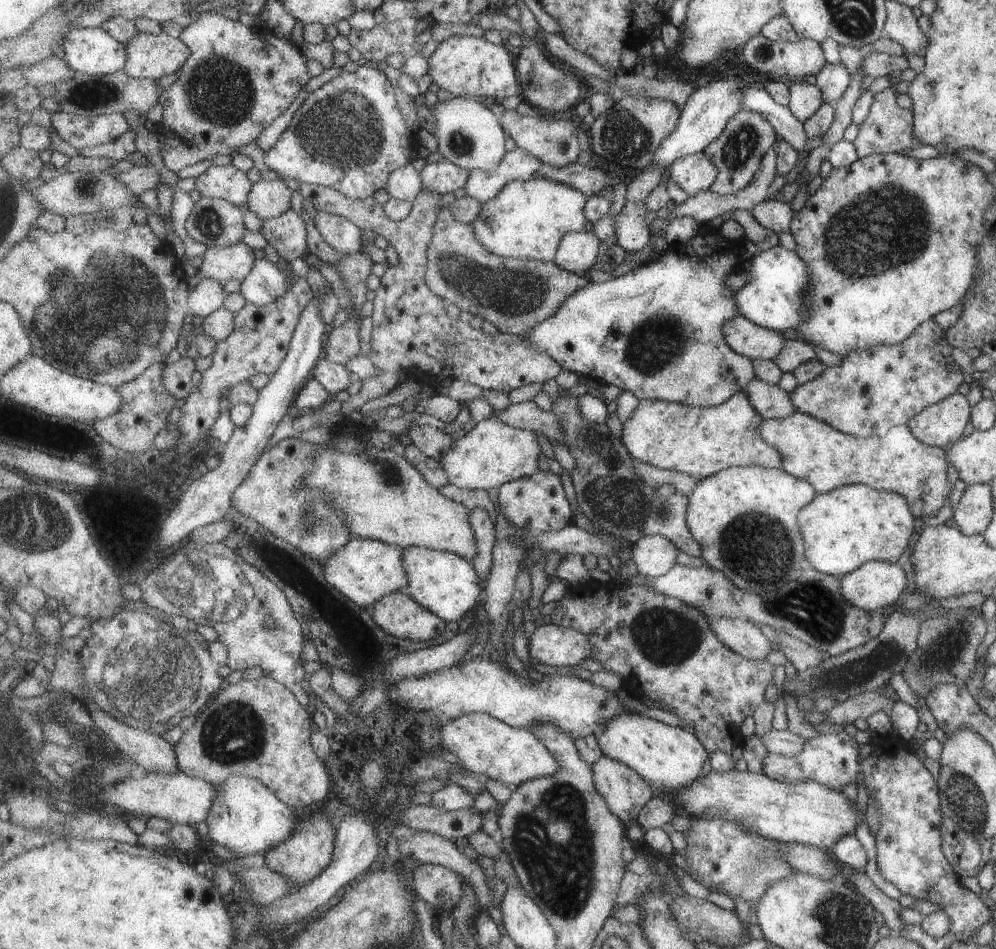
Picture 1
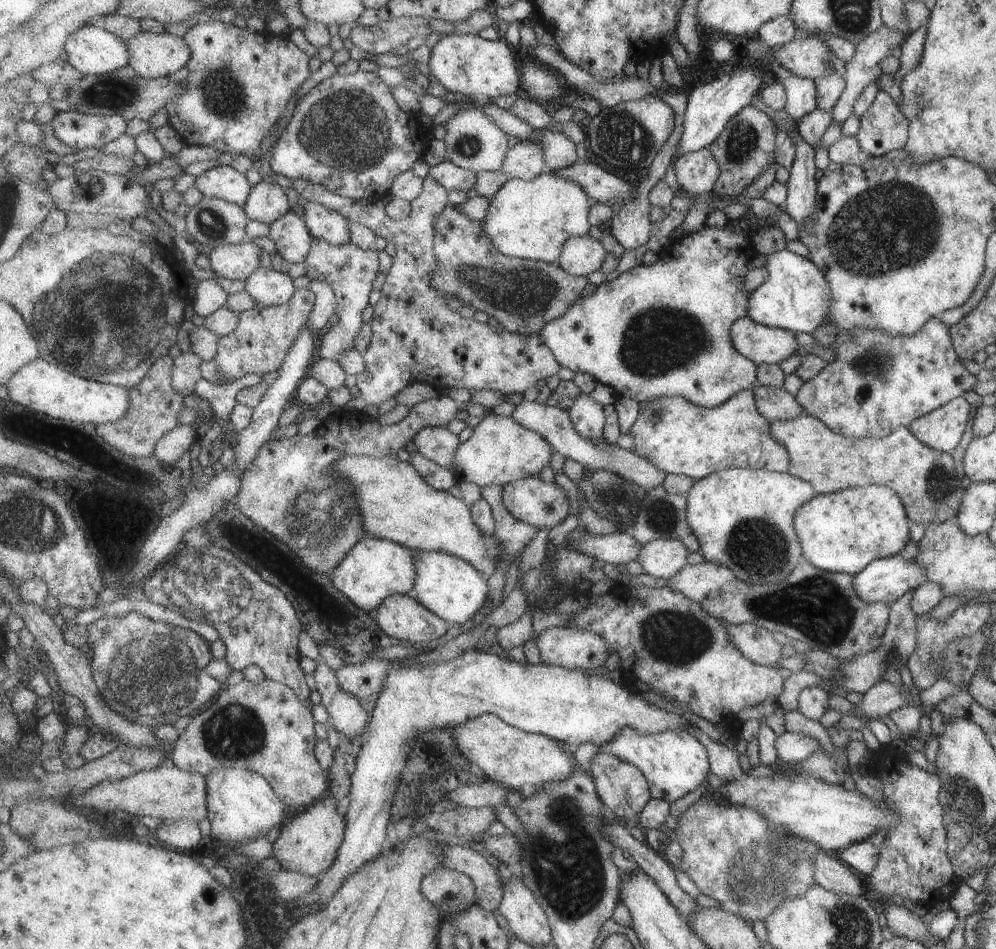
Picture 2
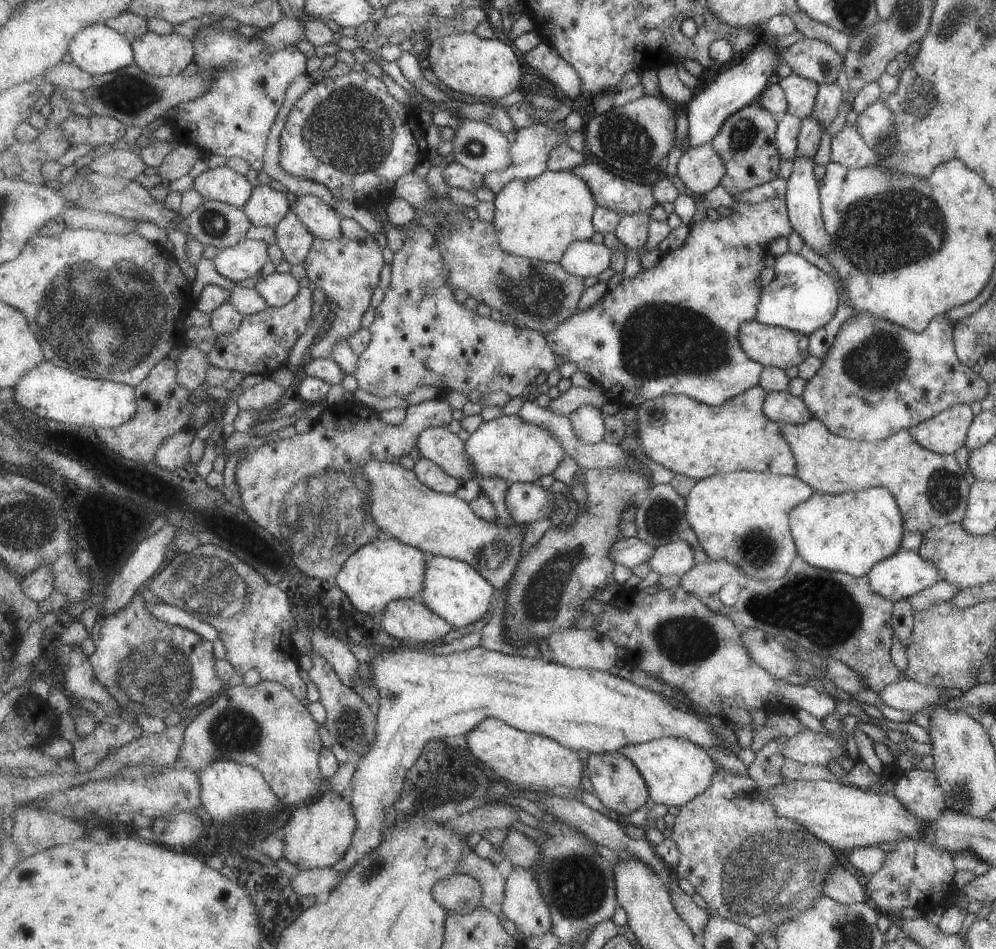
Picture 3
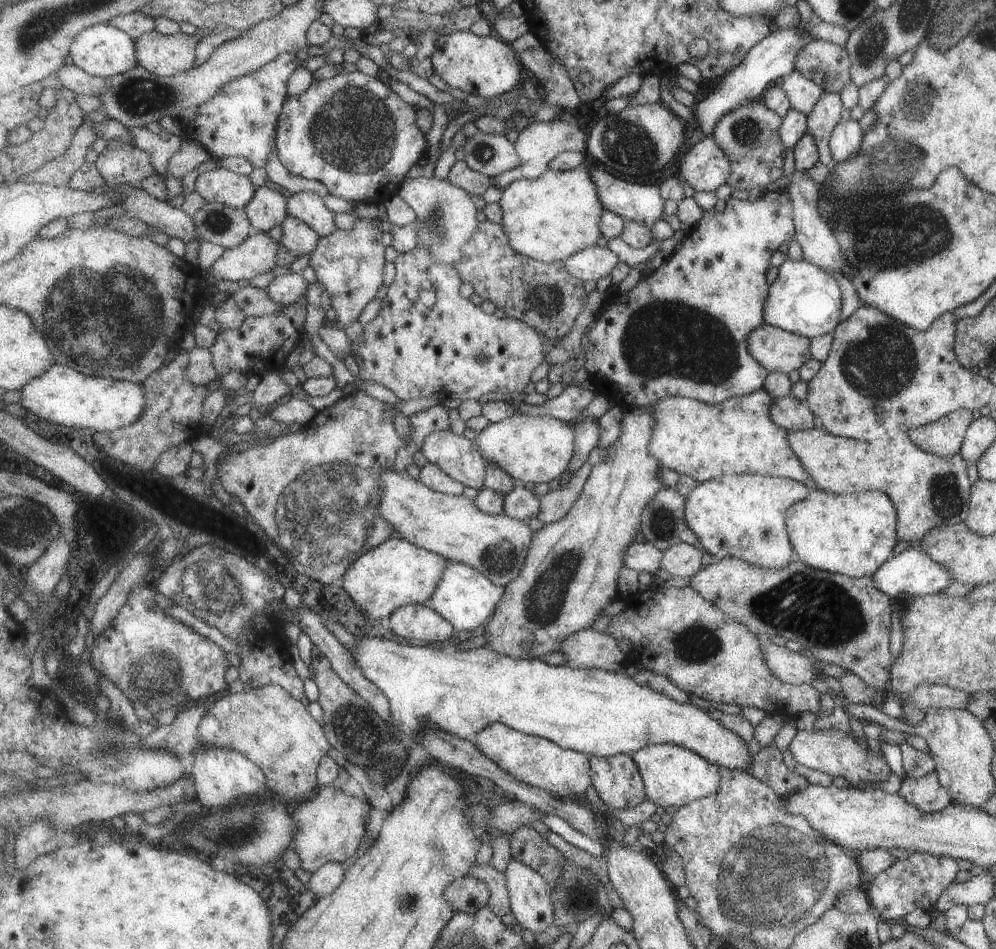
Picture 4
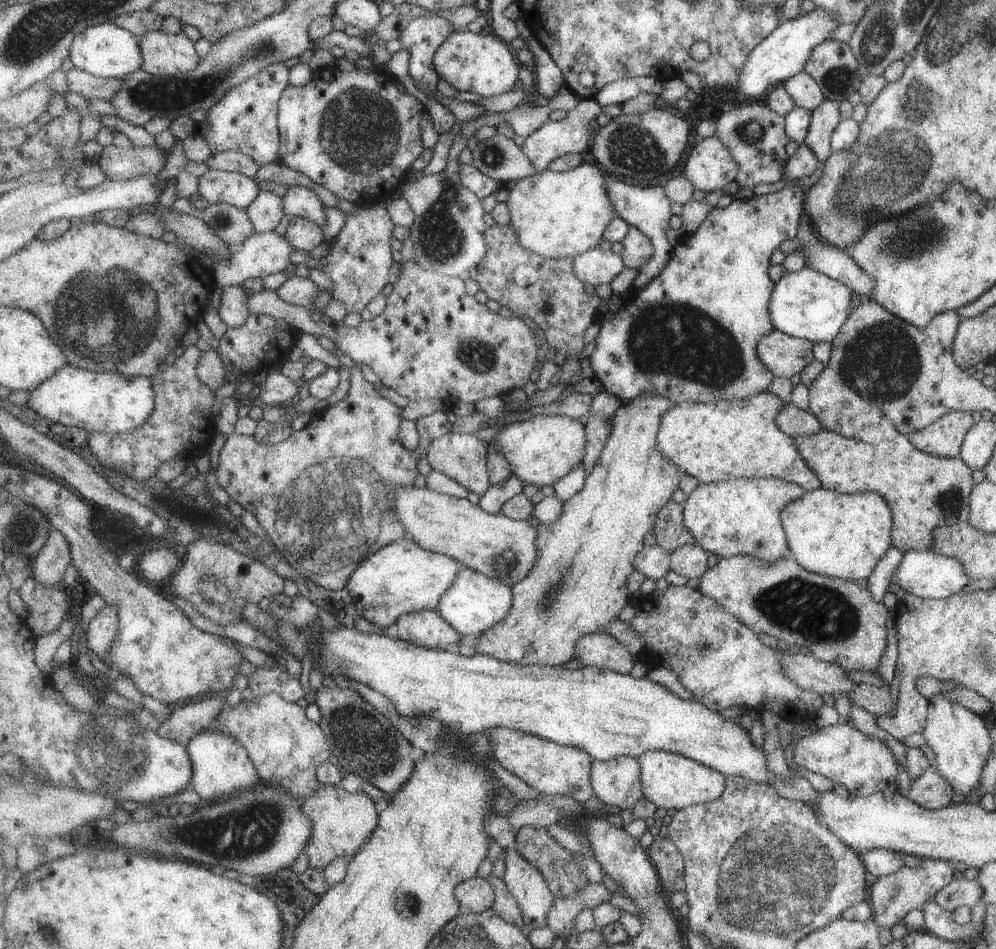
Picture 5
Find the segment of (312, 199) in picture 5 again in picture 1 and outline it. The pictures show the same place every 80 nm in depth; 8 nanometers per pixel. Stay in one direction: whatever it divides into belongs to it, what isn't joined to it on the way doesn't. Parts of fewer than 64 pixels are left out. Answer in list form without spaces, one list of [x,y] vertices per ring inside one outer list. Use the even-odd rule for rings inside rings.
[[[318,212],[314,224],[322,238],[341,255],[355,254],[364,249],[362,229],[347,218],[329,212]]]

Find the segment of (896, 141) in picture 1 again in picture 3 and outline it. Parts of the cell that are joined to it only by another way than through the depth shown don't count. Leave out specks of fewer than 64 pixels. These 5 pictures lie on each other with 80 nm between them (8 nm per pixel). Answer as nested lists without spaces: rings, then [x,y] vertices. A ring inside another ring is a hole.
[[[879,96],[871,106],[858,114],[855,121],[858,133],[871,148],[875,143],[886,139],[894,125],[893,113],[882,103],[882,100],[883,96]]]

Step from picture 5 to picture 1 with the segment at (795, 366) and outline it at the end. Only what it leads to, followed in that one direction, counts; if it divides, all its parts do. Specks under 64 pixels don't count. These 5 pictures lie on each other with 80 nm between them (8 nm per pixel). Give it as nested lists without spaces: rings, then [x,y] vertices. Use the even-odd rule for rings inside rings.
[[[741,314],[724,325],[724,333],[727,342],[735,352],[752,360],[771,361],[783,348],[783,338],[779,332],[755,324],[755,321]]]

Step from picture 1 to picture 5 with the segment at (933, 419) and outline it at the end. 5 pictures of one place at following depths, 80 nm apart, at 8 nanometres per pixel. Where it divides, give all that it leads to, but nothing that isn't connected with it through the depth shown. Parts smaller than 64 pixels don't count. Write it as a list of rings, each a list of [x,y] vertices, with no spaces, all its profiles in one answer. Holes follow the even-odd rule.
[[[949,411],[934,423],[906,434],[910,443],[921,452],[936,457],[959,456],[963,436],[973,426],[969,411]]]

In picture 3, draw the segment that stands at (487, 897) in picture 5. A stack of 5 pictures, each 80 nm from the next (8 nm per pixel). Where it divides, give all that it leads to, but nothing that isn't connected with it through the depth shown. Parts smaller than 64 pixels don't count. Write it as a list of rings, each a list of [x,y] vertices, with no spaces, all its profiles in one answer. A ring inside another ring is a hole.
[[[459,873],[442,879],[432,893],[450,912],[468,915],[482,904],[484,890],[475,877]]]

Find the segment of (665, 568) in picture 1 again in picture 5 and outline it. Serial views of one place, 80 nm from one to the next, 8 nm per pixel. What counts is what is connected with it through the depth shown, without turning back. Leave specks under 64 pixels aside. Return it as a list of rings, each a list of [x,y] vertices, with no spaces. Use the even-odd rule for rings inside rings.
[[[699,544],[687,545],[672,552],[671,568],[685,578],[701,578],[709,568],[711,553]]]

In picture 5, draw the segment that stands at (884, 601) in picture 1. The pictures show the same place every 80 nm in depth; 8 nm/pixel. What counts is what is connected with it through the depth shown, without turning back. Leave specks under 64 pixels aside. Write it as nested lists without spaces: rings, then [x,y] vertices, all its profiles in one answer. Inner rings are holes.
[[[929,550],[904,552],[899,566],[893,573],[890,584],[897,584],[900,587],[899,591],[894,592],[913,593],[924,599],[947,599],[951,595],[959,594],[961,588],[971,581],[955,557],[940,555]]]

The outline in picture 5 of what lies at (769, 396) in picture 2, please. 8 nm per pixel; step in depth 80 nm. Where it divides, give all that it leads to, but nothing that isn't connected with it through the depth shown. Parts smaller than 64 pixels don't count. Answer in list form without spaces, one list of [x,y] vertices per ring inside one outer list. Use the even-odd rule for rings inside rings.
[[[787,401],[784,402],[779,416],[776,416],[776,424],[791,438],[815,435],[823,430],[821,422],[814,413],[809,410],[801,410]]]

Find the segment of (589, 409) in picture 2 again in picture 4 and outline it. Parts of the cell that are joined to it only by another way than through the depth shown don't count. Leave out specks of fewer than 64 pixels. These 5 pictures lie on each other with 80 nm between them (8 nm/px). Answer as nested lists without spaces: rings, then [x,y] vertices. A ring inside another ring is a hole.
[[[585,418],[577,425],[576,428],[576,445],[575,456],[571,458],[569,466],[568,478],[571,480],[573,475],[588,461],[590,452],[599,445],[600,441],[600,424],[599,418]]]

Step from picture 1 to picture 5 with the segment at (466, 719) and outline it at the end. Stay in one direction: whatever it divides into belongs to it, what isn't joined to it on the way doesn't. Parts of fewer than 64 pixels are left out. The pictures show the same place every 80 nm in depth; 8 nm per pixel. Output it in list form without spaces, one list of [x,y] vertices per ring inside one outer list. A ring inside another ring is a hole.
[[[495,727],[487,732],[492,740],[494,758],[507,770],[530,784],[541,796],[565,795],[580,803],[596,796],[590,775],[595,758],[586,750],[505,727]]]

